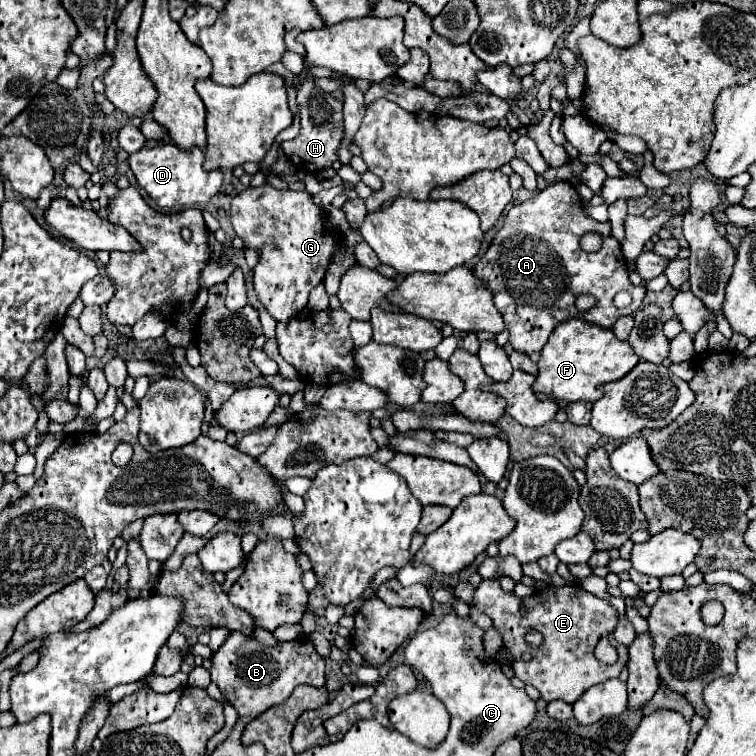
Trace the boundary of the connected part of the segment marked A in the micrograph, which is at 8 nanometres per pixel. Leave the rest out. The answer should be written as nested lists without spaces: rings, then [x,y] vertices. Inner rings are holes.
[[[554,182],[530,200],[512,206],[504,218],[504,226],[492,238],[486,254],[472,272],[492,290],[494,304],[510,332],[510,344],[514,350],[526,354],[540,352],[552,330],[572,318],[612,328],[620,316],[634,314],[646,294],[646,288],[634,288],[630,284],[620,244],[610,236],[610,224],[590,218],[580,194],[568,182]],[[588,232],[602,236],[602,248],[598,252],[582,250],[580,240]],[[622,290],[632,294],[628,308],[616,308],[612,302]],[[580,292],[596,298],[596,306],[590,312],[576,310],[574,298]]]

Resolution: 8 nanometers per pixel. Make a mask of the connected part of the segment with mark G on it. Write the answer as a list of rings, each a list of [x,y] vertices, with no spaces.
[[[262,184],[258,188],[250,186],[238,196],[234,196],[230,206],[230,222],[236,236],[240,236],[248,248],[254,248],[258,252],[258,264],[254,268],[256,296],[278,322],[290,322],[306,308],[312,288],[324,282],[324,274],[338,250],[342,234],[330,224],[324,210],[312,202],[312,196],[306,190],[276,190],[268,184]]]

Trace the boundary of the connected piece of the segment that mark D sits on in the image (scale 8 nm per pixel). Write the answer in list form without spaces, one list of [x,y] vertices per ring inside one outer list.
[[[148,140],[138,152],[128,156],[128,164],[138,180],[138,184],[148,192],[148,196],[160,208],[174,208],[186,204],[206,204],[222,186],[222,172],[206,172],[202,168],[204,152],[200,148],[184,150],[176,144],[166,144],[160,140]]]

